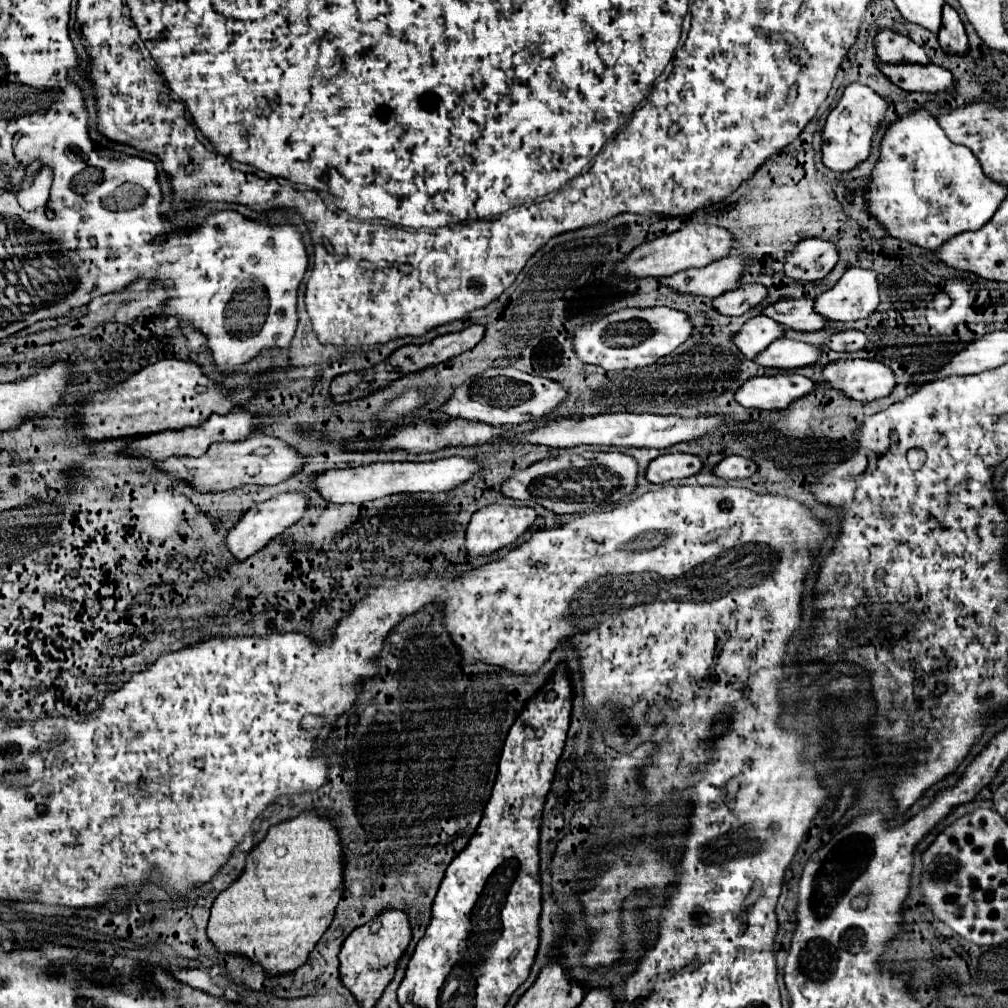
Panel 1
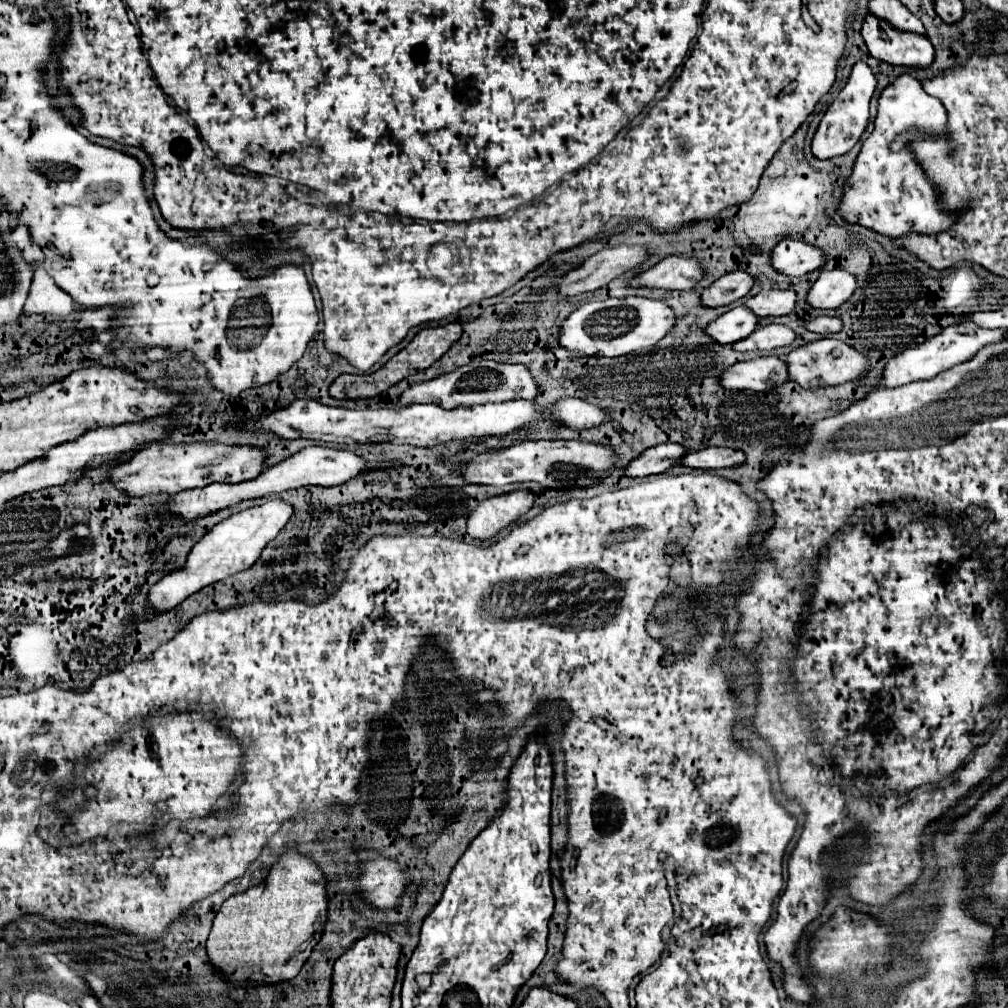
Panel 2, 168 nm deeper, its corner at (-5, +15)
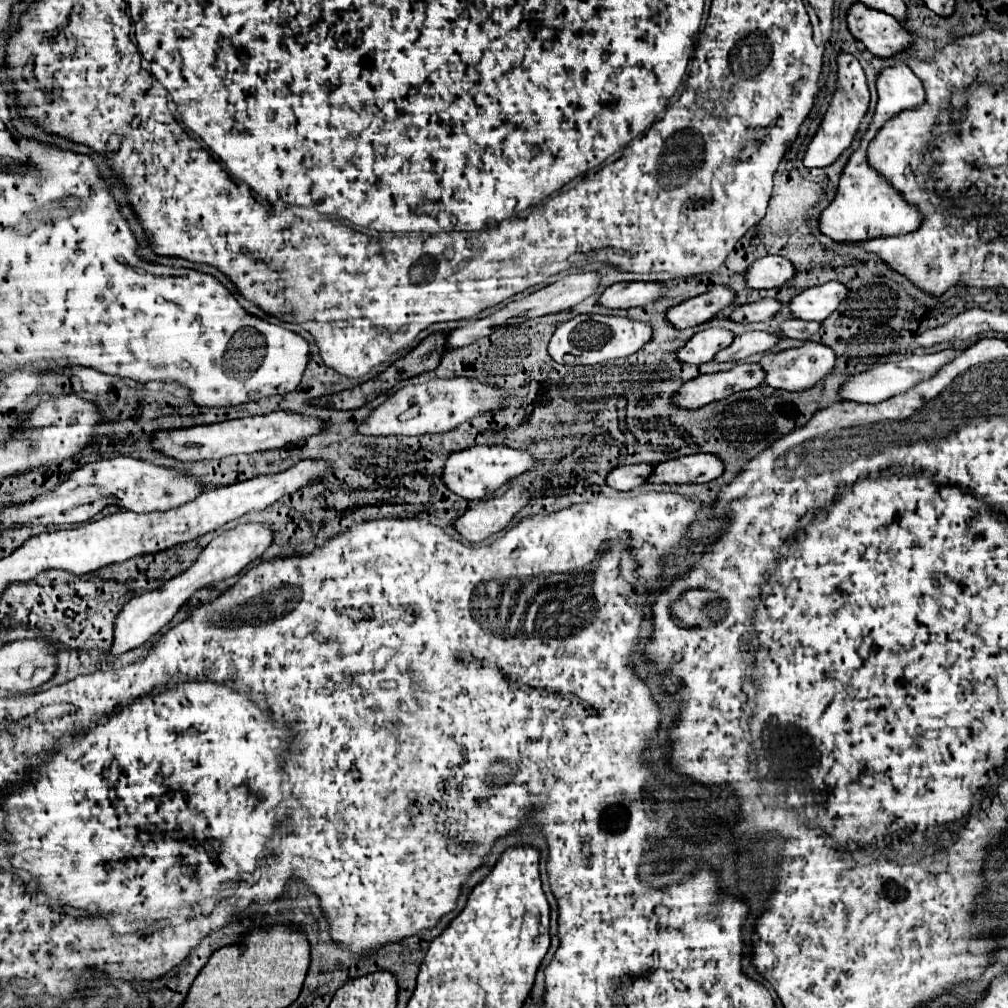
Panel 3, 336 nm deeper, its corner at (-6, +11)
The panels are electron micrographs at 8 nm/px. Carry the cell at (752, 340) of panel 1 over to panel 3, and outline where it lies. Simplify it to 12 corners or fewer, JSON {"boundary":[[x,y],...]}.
{"boundary":[[729,329],[695,333],[679,361],[705,363],[733,343]]}

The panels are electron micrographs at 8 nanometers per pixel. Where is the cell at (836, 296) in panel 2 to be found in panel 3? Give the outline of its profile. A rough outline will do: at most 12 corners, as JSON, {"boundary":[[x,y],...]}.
{"boundary":[[839,281],[811,287],[791,301],[799,319],[821,323],[847,297]]}

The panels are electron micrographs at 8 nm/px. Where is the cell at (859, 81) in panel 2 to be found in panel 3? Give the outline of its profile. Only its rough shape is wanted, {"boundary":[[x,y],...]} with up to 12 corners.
{"boundary":[[839,55],[833,101],[805,153],[827,167],[851,147],[869,109],[861,63]]}

